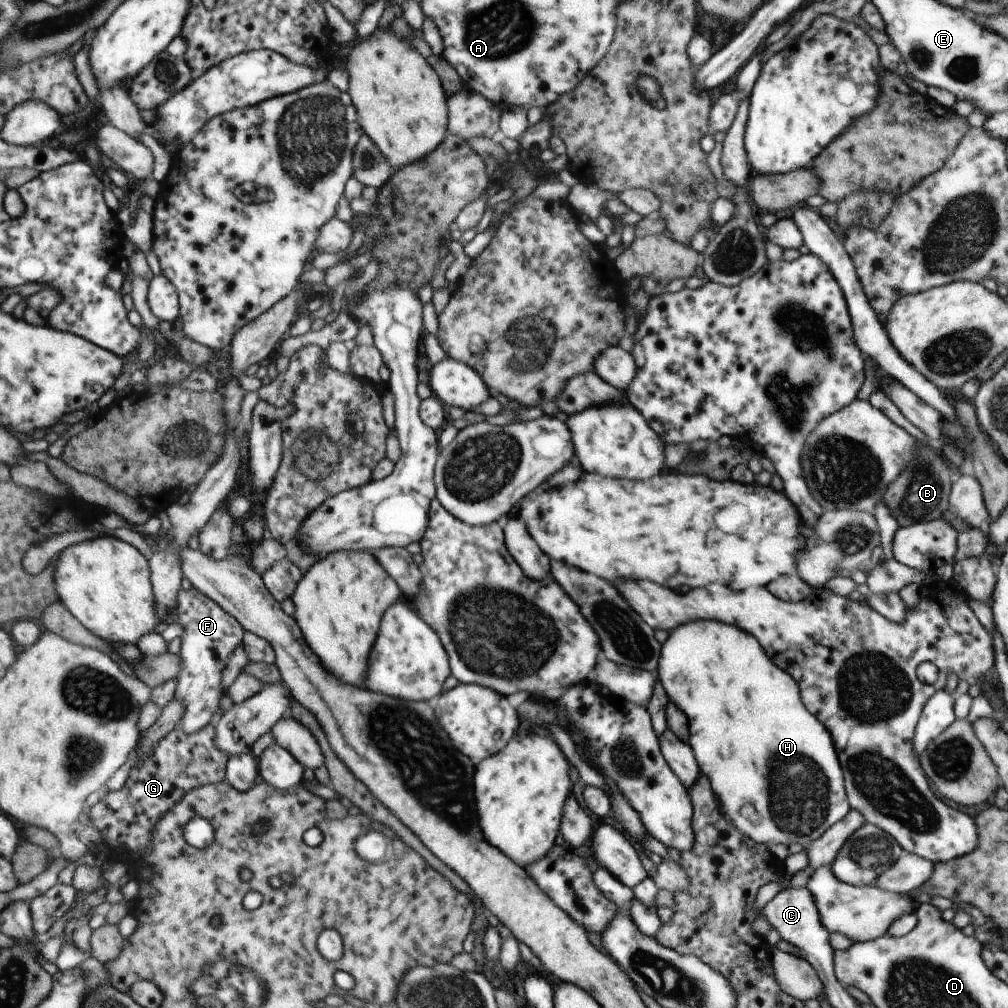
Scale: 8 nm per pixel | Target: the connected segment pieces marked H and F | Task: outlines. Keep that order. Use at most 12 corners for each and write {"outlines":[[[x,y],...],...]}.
{"outlines":[[[669,630],[656,678],[722,815],[810,846],[849,812],[827,730],[750,633]],[[195,587],[179,592],[183,662],[174,699],[191,736],[217,721],[237,618]]]}

